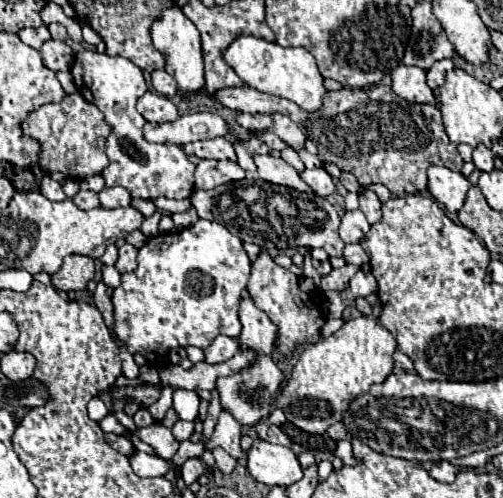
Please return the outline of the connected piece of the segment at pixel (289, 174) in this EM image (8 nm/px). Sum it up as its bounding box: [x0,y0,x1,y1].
[253,155,309,193]

